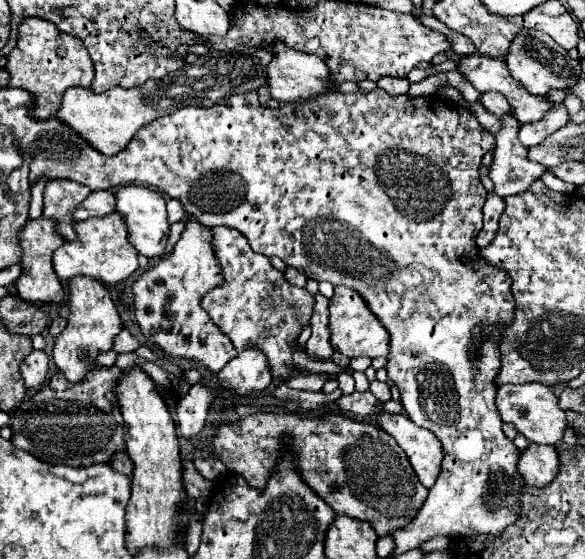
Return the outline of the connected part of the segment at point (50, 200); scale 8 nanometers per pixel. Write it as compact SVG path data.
M52 180L44 190L44 216L58 220L58 232L68 240L76 240L78 234L74 230L74 210L86 200L92 190L78 182L68 180Z

